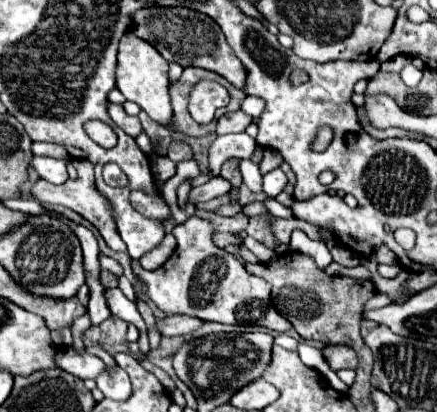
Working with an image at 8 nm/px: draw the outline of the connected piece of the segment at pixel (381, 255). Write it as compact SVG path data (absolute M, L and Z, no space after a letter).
M378 247L378 251L374 251L374 257L376 257L376 261L378 261L378 263L386 263L386 265L398 265L396 255L394 255L390 249L386 249L386 247Z

